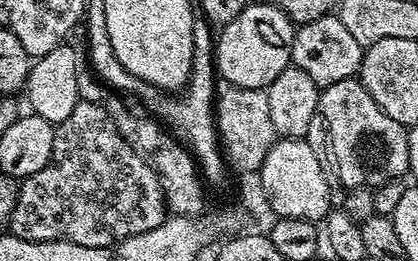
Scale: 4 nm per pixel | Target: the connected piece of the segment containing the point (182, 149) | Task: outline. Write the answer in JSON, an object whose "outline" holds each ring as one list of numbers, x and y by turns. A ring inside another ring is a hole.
{"outline":[[110,96,110,99,105,99,104,105,112,124,122,122,122,129,119,132,124,137,129,133,149,159,162,158,162,162,155,161,153,167,154,171,158,173,158,179,166,196,167,211,171,215,189,214,197,216,203,213,202,186,204,187,204,182,200,177,198,163,194,161,194,157,190,154,190,149,180,139,174,137,158,118,149,113,146,113,147,115,137,114,137,109,133,105,128,108,122,107,122,101,117,96]]}

